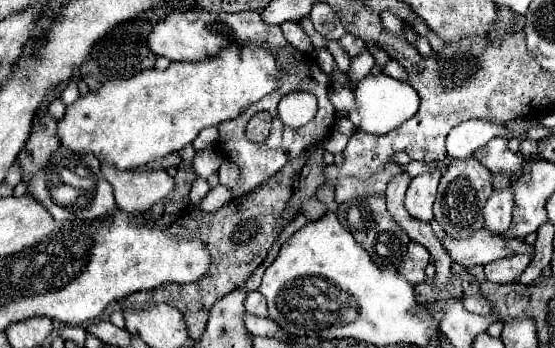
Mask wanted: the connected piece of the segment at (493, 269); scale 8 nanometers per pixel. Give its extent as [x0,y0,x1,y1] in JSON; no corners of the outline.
[484,254,530,284]

